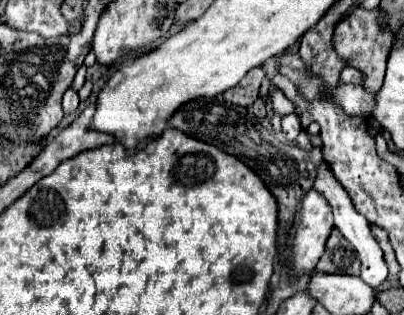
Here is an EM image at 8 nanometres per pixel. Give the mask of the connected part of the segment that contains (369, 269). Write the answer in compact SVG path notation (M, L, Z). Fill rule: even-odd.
M321 163L319 167L321 171L317 171L317 181L315 181L315 189L321 191L325 195L325 199L329 199L331 207L333 207L333 215L335 215L335 227L343 233L343 237L355 247L359 259L361 259L361 279L371 287L371 289L377 289L379 285L385 283L387 279L387 263L383 259L383 251L379 247L379 243L375 241L375 237L371 235L371 227L367 223L367 219L363 215L359 215L347 195L347 191L341 187L341 183L333 177L333 173L329 171L327 163Z

